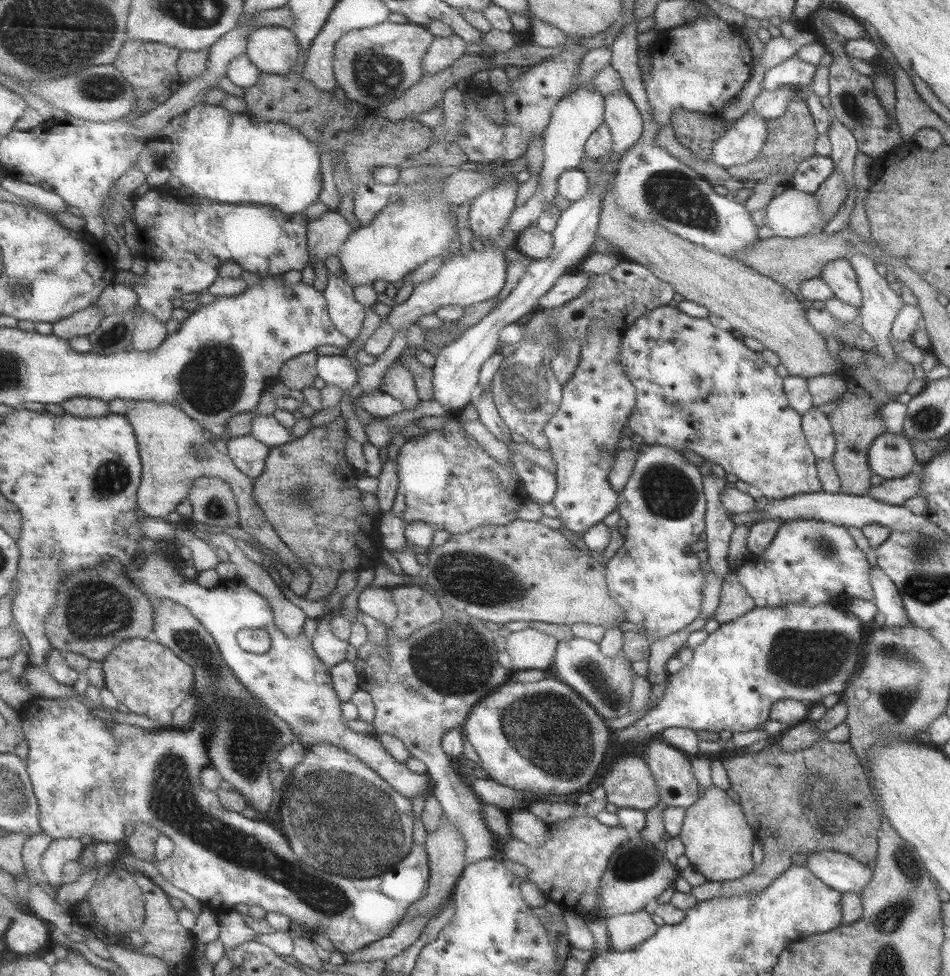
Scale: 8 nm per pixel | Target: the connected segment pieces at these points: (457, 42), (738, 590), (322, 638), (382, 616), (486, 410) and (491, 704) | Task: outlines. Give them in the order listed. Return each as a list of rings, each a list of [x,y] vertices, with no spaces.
[[[459,35],[436,37],[422,58],[424,76],[435,76],[467,54],[467,41]]]
[[[735,570],[727,573],[727,576],[722,580],[722,584],[720,601],[712,616],[718,623],[735,620],[739,615],[754,607],[754,600],[741,586]]]
[[[329,612],[318,619],[316,633],[312,640],[312,645],[319,658],[322,658],[329,668],[347,660],[347,652],[349,652],[349,642],[339,638],[332,631],[331,621],[337,615],[338,612]]]
[[[385,586],[369,587],[359,594],[358,608],[361,613],[391,626],[399,616],[399,607],[395,602],[392,589]]]
[[[485,391],[471,402],[479,411],[480,421],[499,440],[510,443],[511,429],[500,415],[492,391]]]
[[[552,675],[539,682],[527,680],[511,679],[479,702],[462,731],[480,758],[481,774],[517,790],[574,797],[584,791],[601,768],[609,746],[609,730],[595,710],[567,683]]]

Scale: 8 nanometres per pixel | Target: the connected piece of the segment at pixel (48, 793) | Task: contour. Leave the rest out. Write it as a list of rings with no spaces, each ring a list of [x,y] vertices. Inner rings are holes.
[[[34,697],[30,702],[27,710],[20,713],[25,732],[27,732],[27,743],[29,747],[28,771],[34,783],[34,793],[39,799],[41,827],[44,833],[49,834],[54,839],[61,838],[83,838],[91,836],[97,842],[116,842],[125,839],[125,826],[127,822],[132,822],[135,826],[139,823],[147,823],[157,829],[168,837],[175,845],[171,856],[165,858],[163,861],[155,863],[160,874],[172,885],[184,890],[186,893],[192,895],[199,901],[209,902],[215,908],[227,905],[229,908],[237,906],[237,904],[246,904],[248,906],[261,906],[267,913],[280,912],[290,916],[296,927],[299,924],[308,926],[314,934],[321,934],[329,938],[334,948],[346,954],[354,953],[356,950],[367,947],[372,942],[381,940],[391,934],[391,931],[403,920],[405,920],[406,913],[410,910],[410,906],[421,900],[428,891],[430,885],[431,871],[430,858],[426,849],[426,845],[415,845],[413,850],[404,858],[397,866],[393,868],[390,875],[379,875],[377,878],[343,878],[339,874],[327,874],[323,870],[317,870],[314,866],[306,863],[293,850],[289,839],[284,834],[283,830],[275,828],[269,822],[261,822],[259,820],[252,820],[247,818],[243,813],[229,810],[220,799],[218,791],[207,790],[203,786],[201,771],[212,767],[212,760],[210,758],[207,736],[201,732],[192,729],[190,730],[173,730],[172,728],[162,730],[147,730],[147,728],[139,728],[133,724],[119,724],[115,720],[103,720],[99,716],[93,714],[93,706],[87,706],[85,702],[81,702],[79,698],[42,698]]]

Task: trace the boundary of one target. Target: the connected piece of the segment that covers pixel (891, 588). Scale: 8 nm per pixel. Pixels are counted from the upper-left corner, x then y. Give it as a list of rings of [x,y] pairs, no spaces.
[[[877,566],[870,570],[870,585],[876,612],[883,616],[883,627],[907,626],[908,616],[903,608],[901,594],[893,581]]]

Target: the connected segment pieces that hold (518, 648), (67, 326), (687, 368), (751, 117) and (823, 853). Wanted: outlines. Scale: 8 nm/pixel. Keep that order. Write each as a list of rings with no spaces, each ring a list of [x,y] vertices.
[[[531,626],[521,631],[515,631],[507,636],[506,652],[511,656],[513,661],[512,673],[527,670],[527,672],[547,672],[555,662],[558,644],[560,640],[555,635],[544,633]]]
[[[92,305],[70,317],[53,323],[53,334],[67,341],[76,337],[87,337],[98,329],[102,320],[107,317],[102,309]]]
[[[668,305],[653,307],[641,317],[637,317],[622,333],[620,365],[626,375],[632,380],[636,388],[636,404],[628,418],[628,426],[635,433],[635,439],[645,445],[663,445],[681,452],[683,449],[691,450],[702,456],[704,460],[721,467],[725,473],[731,473],[736,480],[740,480],[749,486],[754,486],[761,491],[767,501],[781,500],[795,494],[808,494],[820,492],[820,483],[816,471],[816,458],[806,443],[805,435],[800,427],[800,414],[793,410],[788,403],[782,389],[782,377],[775,373],[769,366],[761,352],[749,350],[741,340],[734,338],[727,330],[717,329],[706,318],[693,318],[677,310],[677,307]]]
[[[747,109],[733,123],[733,126],[729,130],[726,130],[723,136],[713,143],[709,160],[723,168],[741,166],[741,164],[747,164],[751,160],[754,160],[765,144],[768,133],[766,121],[766,118],[754,113],[753,109]]]
[[[818,850],[804,857],[805,867],[823,884],[840,893],[860,893],[872,877],[872,871],[863,863],[834,850]]]

